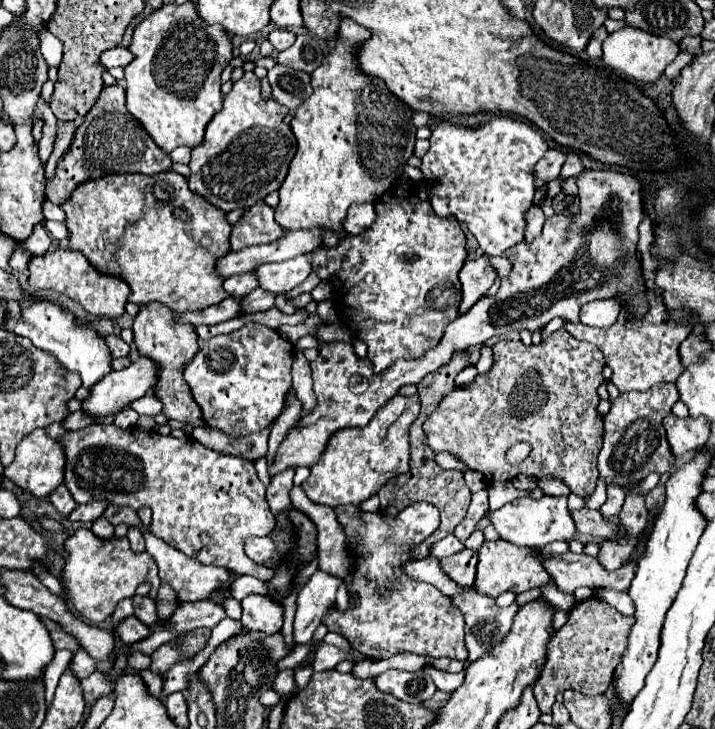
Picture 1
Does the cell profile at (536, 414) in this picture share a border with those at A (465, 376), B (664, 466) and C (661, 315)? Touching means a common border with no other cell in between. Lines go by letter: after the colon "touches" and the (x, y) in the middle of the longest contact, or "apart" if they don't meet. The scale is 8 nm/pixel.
A: touches (466, 384)
B: touches (600, 448)
C: touches (588, 342)

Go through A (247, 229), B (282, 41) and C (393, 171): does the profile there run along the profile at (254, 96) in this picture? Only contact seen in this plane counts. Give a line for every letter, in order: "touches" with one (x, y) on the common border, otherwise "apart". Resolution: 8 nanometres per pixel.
A: touches (254, 204)
B: apart
C: touches (292, 157)

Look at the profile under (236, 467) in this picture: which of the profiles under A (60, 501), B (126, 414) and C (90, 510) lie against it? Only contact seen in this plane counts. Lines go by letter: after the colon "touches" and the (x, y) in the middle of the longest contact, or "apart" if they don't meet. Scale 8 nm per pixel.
A: touches (70, 493)
B: touches (122, 427)
C: touches (94, 500)

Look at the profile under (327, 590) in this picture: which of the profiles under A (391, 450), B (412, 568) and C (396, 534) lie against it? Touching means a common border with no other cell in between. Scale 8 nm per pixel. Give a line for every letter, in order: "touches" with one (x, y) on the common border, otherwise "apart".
A: apart
B: apart
C: touches (326, 613)

